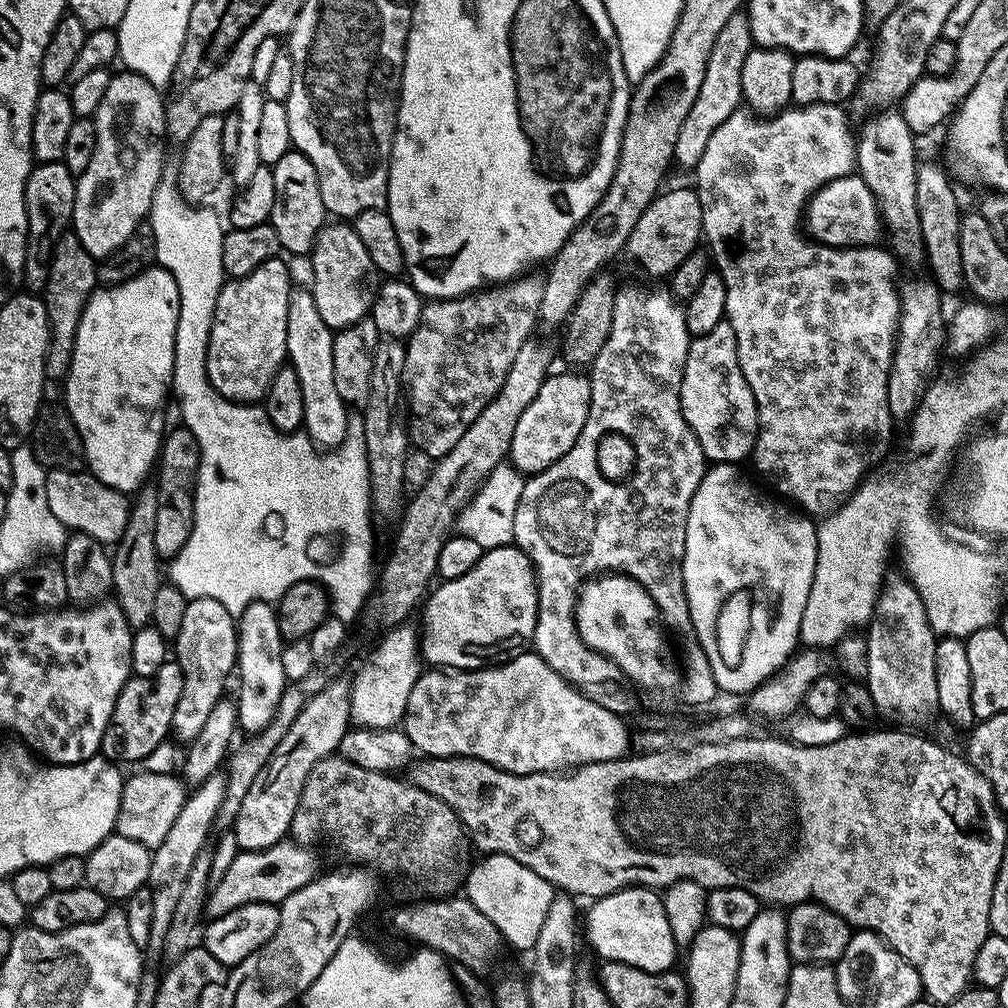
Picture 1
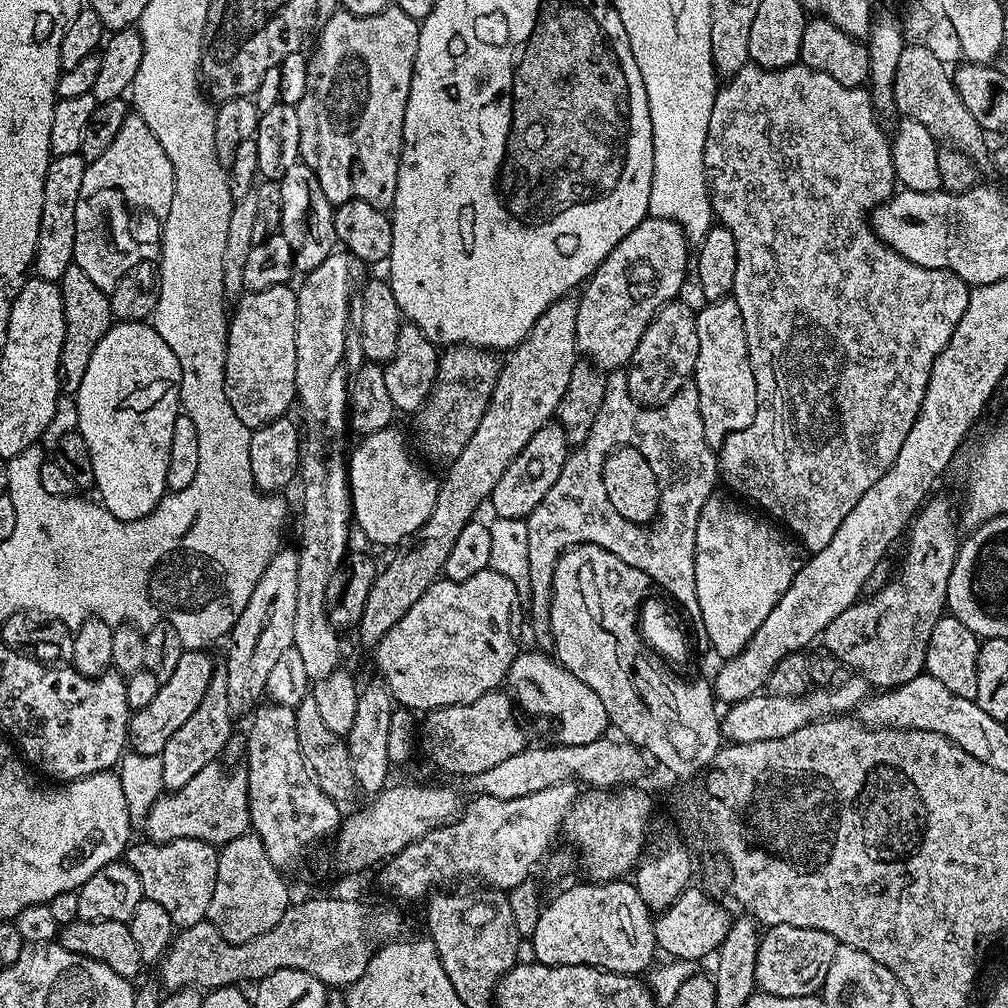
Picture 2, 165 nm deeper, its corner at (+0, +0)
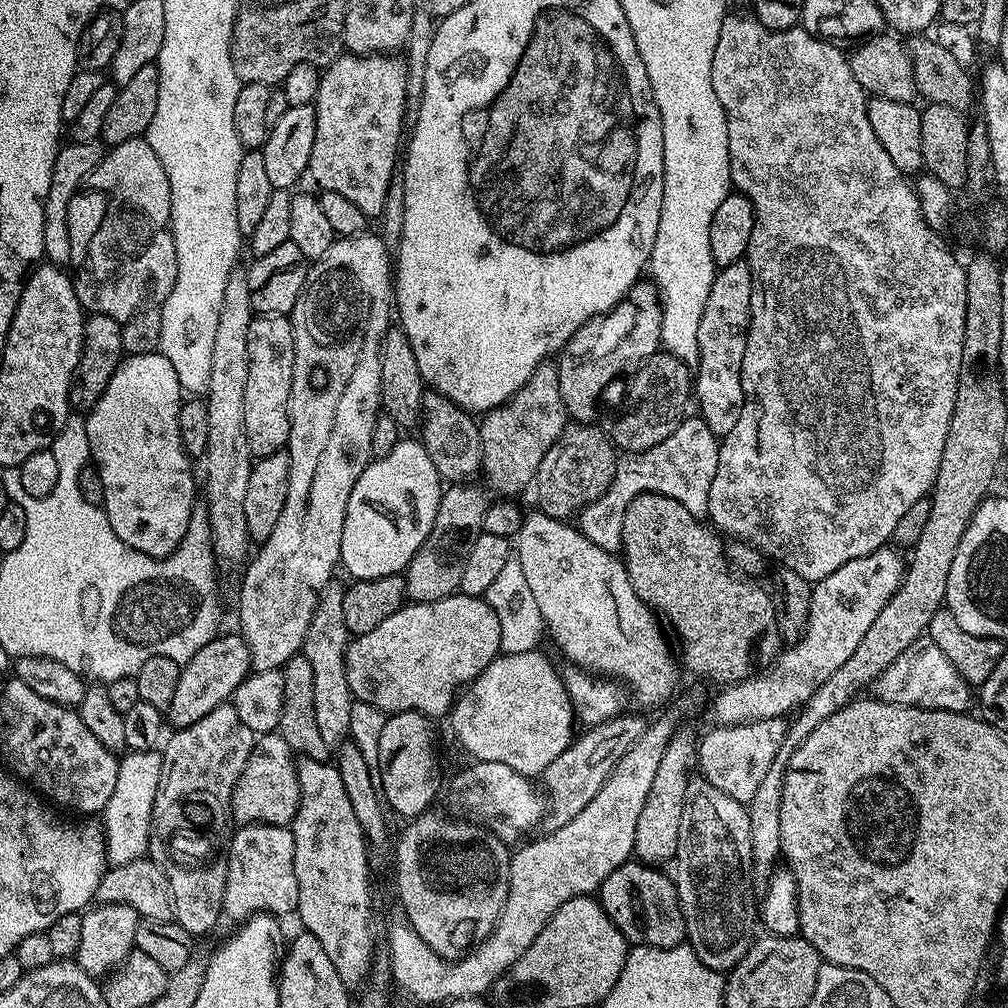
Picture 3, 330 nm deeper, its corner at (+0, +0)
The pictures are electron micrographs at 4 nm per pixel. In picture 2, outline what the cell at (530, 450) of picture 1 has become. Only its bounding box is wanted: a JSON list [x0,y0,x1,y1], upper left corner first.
[490,422,570,520]

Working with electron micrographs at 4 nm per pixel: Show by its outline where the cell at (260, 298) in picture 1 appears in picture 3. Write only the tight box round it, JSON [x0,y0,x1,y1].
[242,315,294,458]

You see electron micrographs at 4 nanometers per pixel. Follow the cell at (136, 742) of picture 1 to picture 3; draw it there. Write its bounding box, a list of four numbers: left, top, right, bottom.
[166,634,253,729]

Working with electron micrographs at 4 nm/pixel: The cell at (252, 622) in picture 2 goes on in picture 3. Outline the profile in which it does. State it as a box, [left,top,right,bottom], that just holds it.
[238,235,394,672]

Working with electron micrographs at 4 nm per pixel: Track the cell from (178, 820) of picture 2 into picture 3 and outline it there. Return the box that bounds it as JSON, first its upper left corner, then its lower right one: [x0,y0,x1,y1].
[230,731,300,825]

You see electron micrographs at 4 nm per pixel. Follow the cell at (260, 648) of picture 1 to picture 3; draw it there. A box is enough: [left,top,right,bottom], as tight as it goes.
[290,758,374,986]

